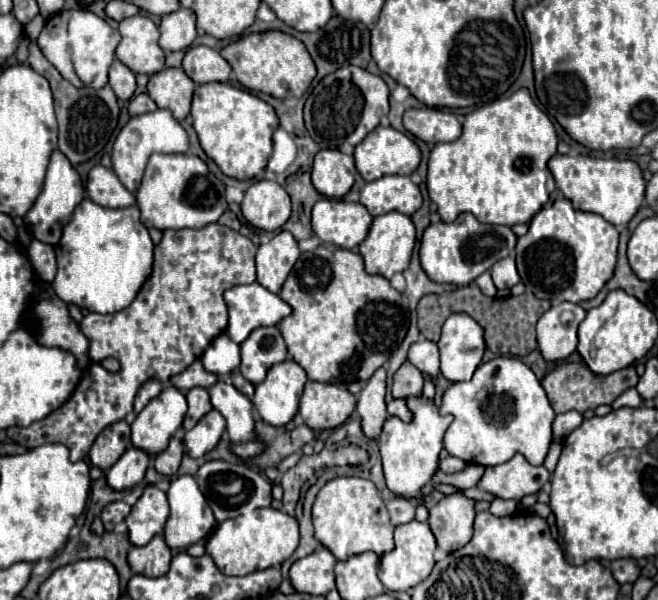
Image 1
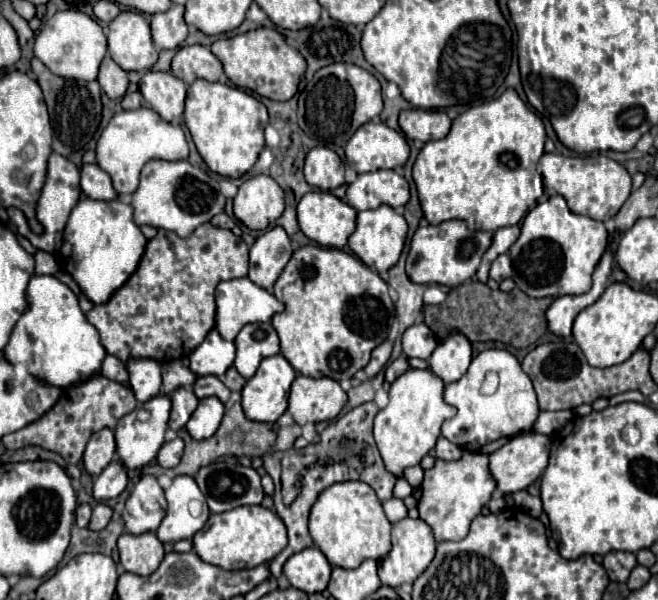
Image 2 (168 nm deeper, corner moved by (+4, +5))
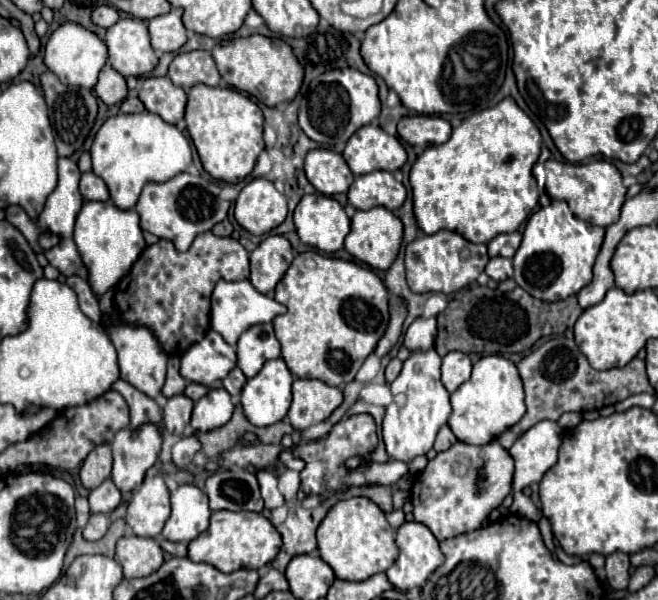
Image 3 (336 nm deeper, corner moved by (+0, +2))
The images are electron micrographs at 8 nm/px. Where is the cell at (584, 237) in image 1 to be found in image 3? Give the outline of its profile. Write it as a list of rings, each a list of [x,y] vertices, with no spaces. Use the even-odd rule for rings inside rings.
[[[551,201],[551,205],[533,213],[525,225],[521,247],[513,257],[513,279],[541,301],[561,301],[577,295],[593,277],[591,269],[601,249],[603,235],[603,227],[573,217],[565,201]]]

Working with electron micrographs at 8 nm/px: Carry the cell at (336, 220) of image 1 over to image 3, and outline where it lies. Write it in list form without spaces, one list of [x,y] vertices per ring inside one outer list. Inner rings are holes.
[[[305,195],[293,211],[293,223],[301,243],[325,253],[339,251],[351,227],[345,209],[325,195]]]

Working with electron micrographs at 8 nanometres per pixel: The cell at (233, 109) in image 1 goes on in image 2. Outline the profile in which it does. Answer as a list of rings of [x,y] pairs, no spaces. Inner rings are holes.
[[[195,80],[187,90],[185,124],[205,164],[227,178],[243,176],[265,148],[263,130],[269,124],[269,114],[263,102],[247,92],[221,82]]]

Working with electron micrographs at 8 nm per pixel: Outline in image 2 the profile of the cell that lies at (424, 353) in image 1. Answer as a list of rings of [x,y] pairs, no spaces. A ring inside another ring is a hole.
[[[415,324],[403,334],[403,352],[407,358],[427,360],[437,348],[435,334],[425,324]]]

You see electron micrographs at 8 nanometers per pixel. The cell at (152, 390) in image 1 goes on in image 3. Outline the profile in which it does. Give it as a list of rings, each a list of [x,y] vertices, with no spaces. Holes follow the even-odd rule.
[[[107,323],[107,335],[113,341],[117,355],[119,355],[119,369],[121,379],[155,399],[161,393],[161,387],[165,383],[165,369],[167,369],[167,353],[163,351],[161,343],[147,327],[133,327],[127,323]]]

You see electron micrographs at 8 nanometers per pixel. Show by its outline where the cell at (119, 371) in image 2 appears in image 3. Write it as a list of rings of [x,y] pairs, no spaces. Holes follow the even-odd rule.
[[[123,379],[115,381],[113,389],[119,391],[125,397],[125,401],[127,401],[127,405],[131,409],[131,429],[137,429],[137,427],[141,427],[145,423],[153,423],[153,425],[159,427],[159,431],[163,431],[161,409],[151,397],[137,391],[133,385],[125,383]]]

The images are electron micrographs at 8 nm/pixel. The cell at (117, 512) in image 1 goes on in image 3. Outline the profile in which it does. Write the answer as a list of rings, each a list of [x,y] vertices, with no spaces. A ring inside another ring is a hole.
[[[91,515],[89,523],[83,529],[83,539],[97,541],[105,535],[107,529],[109,529],[109,517],[107,515]]]

